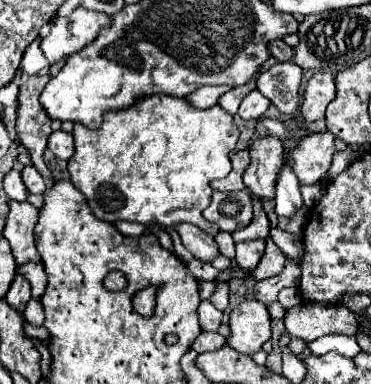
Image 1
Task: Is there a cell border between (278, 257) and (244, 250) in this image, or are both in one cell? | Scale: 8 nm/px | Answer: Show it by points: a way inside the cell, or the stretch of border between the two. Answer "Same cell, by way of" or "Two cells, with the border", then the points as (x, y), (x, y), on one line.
Two cells, with the border (253, 274), (254, 270), (256, 269), (256, 266), (258, 266), (260, 260), (262, 259), (262, 256), (264, 255), (265, 240)

